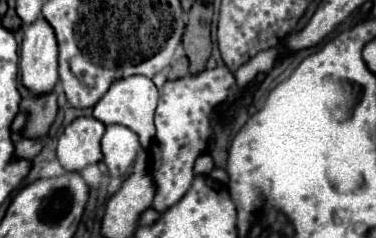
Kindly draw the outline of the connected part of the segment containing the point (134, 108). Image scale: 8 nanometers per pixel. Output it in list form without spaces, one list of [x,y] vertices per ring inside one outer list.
[[[133,75],[133,77],[125,77],[115,81],[109,91],[99,99],[99,103],[93,107],[93,117],[99,119],[105,125],[125,125],[131,131],[135,131],[141,139],[143,147],[149,147],[151,139],[155,137],[155,125],[153,125],[153,113],[157,107],[157,87],[153,85],[151,79],[143,77],[143,75]]]

